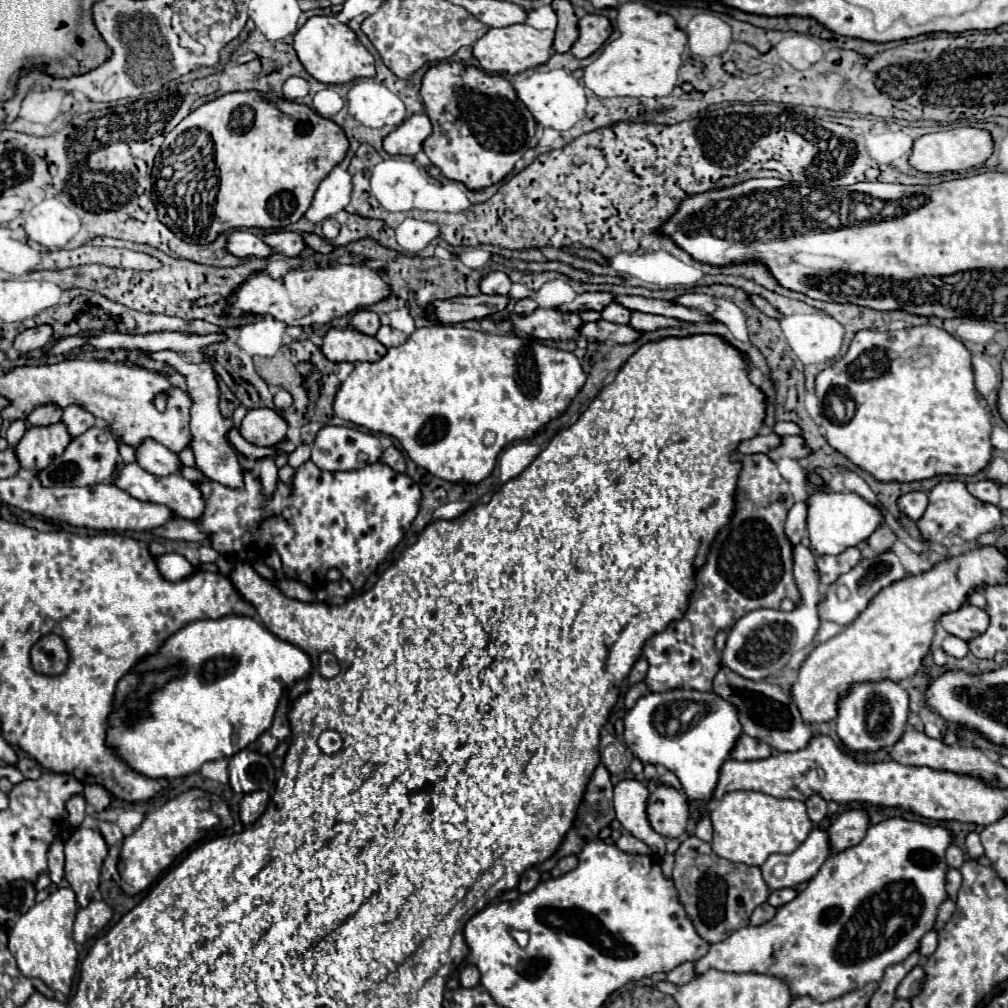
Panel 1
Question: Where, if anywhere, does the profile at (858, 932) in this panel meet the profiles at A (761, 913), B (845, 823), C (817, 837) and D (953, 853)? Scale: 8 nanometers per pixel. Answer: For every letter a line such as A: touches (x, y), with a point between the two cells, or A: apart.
A: touches (765, 922)
B: touches (852, 846)
C: touches (819, 868)
D: touches (945, 854)

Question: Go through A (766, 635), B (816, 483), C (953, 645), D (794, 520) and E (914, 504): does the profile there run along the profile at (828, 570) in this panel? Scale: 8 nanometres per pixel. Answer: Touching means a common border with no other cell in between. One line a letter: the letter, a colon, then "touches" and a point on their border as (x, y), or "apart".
A: touches (817, 572)
B: touches (840, 553)
C: apart
D: apart
E: apart

